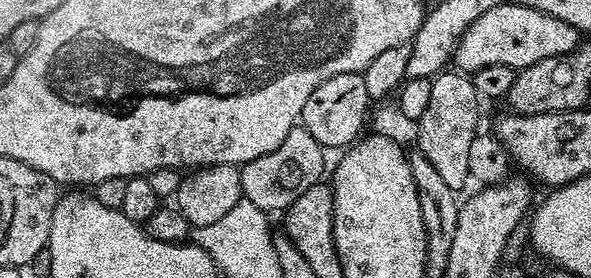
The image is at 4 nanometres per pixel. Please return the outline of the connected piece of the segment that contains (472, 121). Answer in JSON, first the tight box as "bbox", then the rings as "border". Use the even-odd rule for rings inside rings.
{"bbox":[415,71,482,191],"border":[[[440,71],[435,75],[431,78],[430,103],[415,126],[418,151],[438,171],[446,187],[460,191],[470,181],[470,143],[481,128],[482,98],[474,91],[471,76],[459,71]]]}

